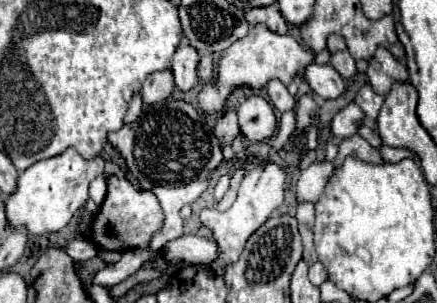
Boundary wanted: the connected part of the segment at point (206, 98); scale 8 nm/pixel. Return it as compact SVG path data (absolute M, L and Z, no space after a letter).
M263 24L249 26L249 34L233 42L221 54L217 74L215 74L215 86L211 82L205 84L197 96L197 104L205 114L219 114L225 110L225 102L233 90L243 88L243 86L261 90L273 78L281 80L283 84L289 84L297 76L297 72L303 66L311 64L313 60L315 60L315 54L311 50L303 50L303 46L291 34L285 34L285 36L275 34L267 30L267 26Z

